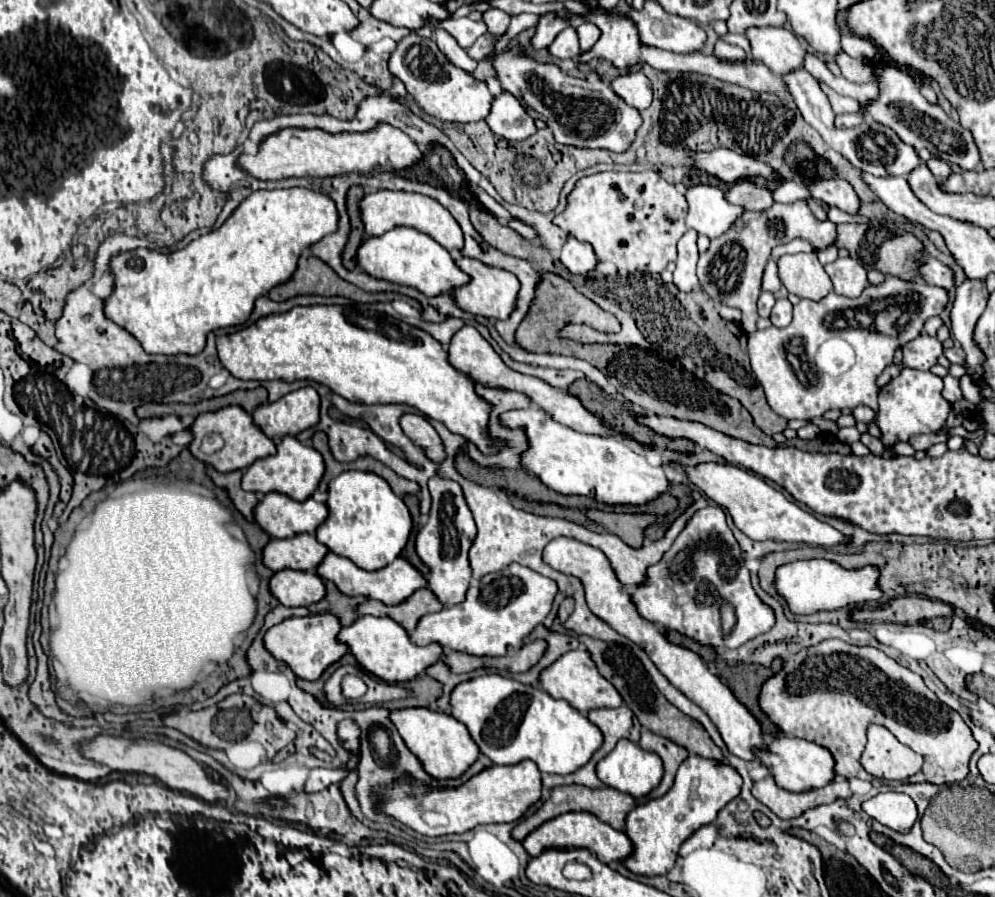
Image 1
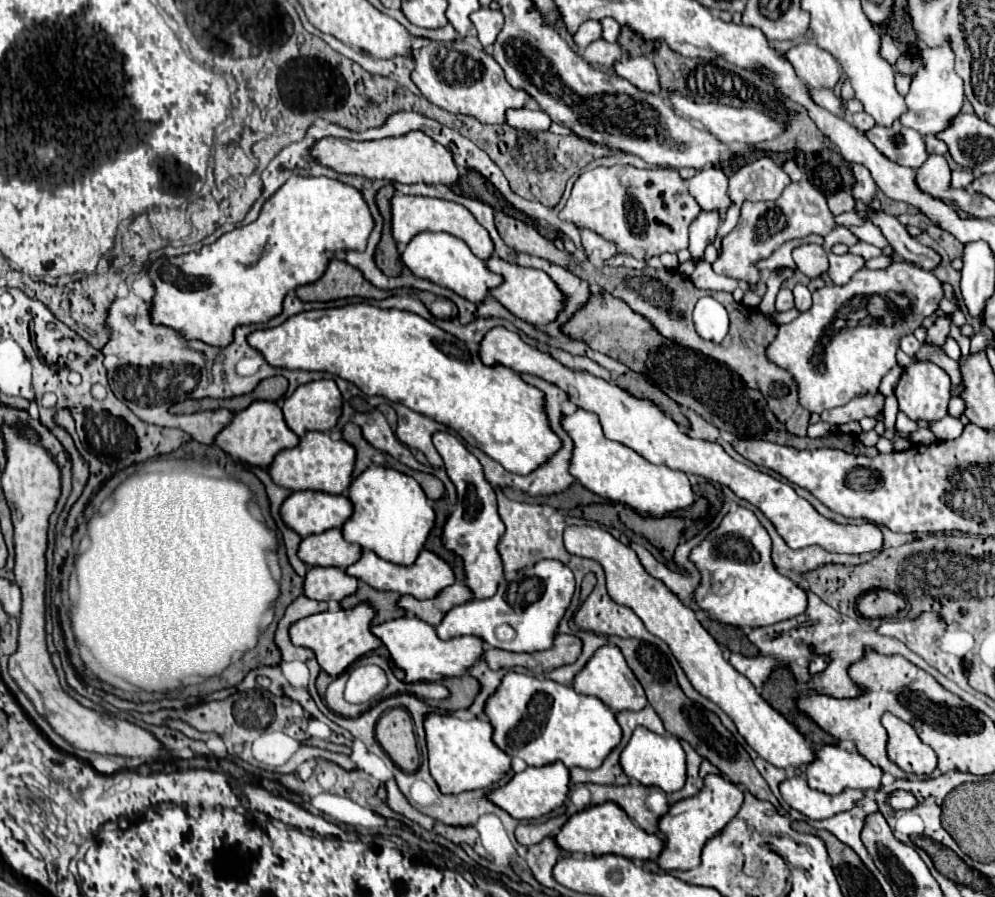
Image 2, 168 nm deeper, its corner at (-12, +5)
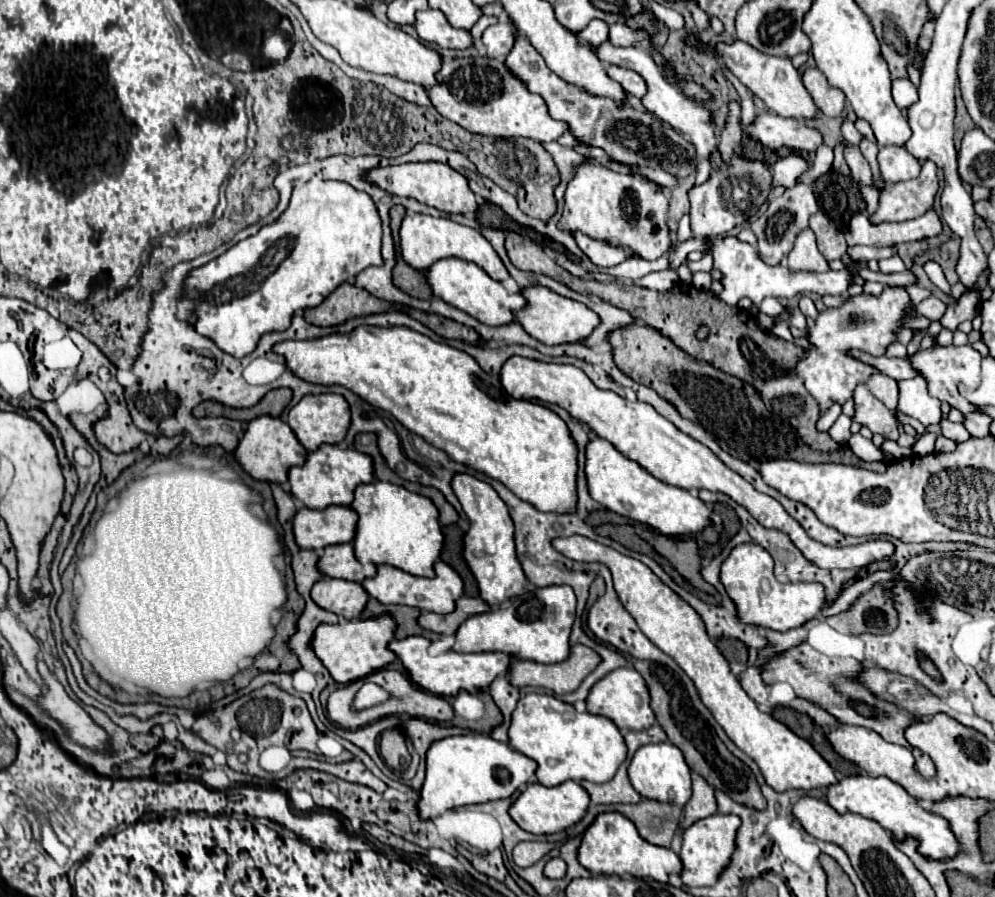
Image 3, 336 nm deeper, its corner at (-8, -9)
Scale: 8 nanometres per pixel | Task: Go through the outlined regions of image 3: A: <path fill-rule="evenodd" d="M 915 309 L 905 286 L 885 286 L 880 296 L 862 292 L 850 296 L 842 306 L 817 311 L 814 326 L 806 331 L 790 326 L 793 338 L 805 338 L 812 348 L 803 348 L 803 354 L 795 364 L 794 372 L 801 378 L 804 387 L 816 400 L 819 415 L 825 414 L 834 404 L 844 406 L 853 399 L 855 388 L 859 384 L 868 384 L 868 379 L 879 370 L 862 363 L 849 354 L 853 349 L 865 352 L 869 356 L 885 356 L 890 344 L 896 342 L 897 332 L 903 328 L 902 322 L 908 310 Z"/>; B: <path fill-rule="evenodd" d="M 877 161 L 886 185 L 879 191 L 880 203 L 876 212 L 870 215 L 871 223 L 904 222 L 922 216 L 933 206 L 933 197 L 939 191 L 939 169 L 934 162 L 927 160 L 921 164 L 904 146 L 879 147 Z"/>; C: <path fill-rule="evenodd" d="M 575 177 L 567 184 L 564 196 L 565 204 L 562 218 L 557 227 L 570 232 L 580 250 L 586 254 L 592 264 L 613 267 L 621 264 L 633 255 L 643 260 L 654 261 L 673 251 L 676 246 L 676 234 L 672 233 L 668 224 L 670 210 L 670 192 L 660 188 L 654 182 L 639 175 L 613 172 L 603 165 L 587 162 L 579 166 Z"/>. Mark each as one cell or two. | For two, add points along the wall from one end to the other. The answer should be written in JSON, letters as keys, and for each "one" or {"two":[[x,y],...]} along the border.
{"A":"one","B":{"two":[[921,164],[916,177],[886,184]]},"C":{"two":[[573,235],[576,231],[582,231],[595,239],[623,247],[630,253]]}}

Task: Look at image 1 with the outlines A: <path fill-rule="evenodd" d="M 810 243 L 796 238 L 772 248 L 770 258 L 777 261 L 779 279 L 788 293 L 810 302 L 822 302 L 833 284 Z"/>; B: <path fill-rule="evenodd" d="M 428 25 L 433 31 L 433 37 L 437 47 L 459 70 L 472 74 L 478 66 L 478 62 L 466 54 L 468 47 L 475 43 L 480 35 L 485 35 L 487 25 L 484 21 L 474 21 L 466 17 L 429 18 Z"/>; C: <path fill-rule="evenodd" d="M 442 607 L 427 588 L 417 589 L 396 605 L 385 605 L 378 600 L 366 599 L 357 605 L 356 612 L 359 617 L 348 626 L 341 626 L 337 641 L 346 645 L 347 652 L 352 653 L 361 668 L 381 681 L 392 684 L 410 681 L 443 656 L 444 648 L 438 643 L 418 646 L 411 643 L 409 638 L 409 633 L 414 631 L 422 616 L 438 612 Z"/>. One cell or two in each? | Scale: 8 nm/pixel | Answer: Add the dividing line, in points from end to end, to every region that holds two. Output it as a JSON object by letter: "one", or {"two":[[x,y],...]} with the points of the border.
{"A":{"two":[[812,250],[784,254],[777,262]]},"B":{"two":[[433,32],[438,27],[442,28],[464,49]]},"C":{"two":[[359,616],[362,614],[389,616],[408,633]]}}

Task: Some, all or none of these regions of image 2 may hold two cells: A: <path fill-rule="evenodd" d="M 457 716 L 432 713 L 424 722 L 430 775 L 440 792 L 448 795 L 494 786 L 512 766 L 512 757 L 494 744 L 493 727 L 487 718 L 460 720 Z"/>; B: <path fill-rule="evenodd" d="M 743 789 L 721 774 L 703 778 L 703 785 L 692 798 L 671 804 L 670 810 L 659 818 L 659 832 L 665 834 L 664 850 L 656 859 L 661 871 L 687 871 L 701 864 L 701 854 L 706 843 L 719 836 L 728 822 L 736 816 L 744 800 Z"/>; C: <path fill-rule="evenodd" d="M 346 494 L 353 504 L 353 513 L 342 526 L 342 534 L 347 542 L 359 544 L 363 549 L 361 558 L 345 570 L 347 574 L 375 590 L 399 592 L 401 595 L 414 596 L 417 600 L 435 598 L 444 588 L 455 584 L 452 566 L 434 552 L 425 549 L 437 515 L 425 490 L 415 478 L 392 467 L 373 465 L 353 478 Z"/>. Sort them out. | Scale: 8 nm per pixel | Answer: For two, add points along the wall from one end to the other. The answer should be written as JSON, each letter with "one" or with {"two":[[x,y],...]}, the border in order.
{"A":"one","B":"one","C":{"two":[[363,549],[370,549],[382,558],[404,565],[414,563],[417,556],[424,549]]}}

